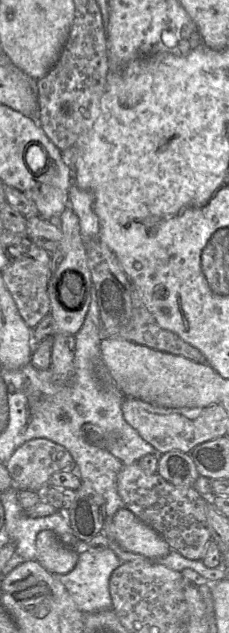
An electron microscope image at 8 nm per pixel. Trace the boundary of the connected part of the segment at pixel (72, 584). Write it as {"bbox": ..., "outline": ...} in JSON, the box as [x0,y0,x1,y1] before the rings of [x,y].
{"bbox":[53,542,123,613],"outline":[[[79,542],[79,556],[75,568],[66,574],[53,574],[67,589],[69,595],[78,609],[83,613],[95,613],[112,610],[112,600],[109,591],[110,577],[115,569],[123,562],[109,547],[103,551],[80,550],[82,542]]]}

